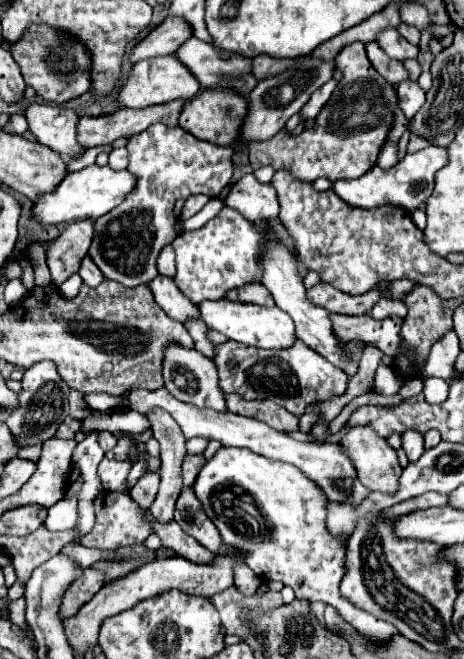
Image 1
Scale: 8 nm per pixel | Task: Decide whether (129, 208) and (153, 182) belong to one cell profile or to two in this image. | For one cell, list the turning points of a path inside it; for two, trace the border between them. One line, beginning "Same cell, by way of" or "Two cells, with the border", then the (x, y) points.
Same cell, by way of (139, 196), (151, 200)

